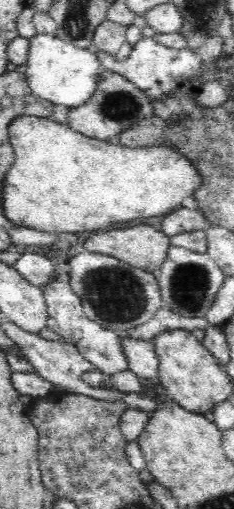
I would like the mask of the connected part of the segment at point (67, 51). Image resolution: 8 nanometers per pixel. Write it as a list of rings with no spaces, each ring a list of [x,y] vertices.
[[[37,33],[30,38],[25,65],[26,79],[33,93],[69,109],[91,98],[101,72],[99,61],[89,48],[77,48],[74,44],[57,38],[56,34]]]

